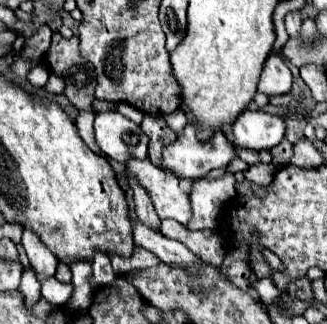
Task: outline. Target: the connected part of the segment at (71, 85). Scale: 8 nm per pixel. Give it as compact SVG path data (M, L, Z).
M62 34L52 36L52 44L48 52L44 54L50 72L56 72L64 78L66 88L64 94L70 98L70 102L78 110L92 110L92 102L96 100L94 92L98 86L94 66L80 56L78 50L78 36L72 36L70 40L62 38Z

